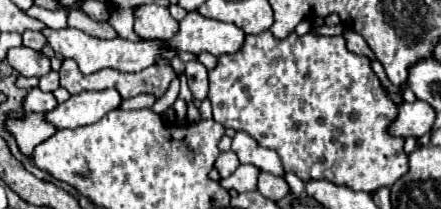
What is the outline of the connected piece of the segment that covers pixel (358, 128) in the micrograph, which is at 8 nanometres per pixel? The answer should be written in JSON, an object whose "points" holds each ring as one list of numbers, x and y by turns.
{"points":[[269,30,257,36,247,34,241,50,217,56,217,66,209,70,209,100,213,104,215,122,245,132,261,146,277,150,285,172,293,170,303,182,315,178,345,184,361,192,373,192,391,186,409,168,403,138,387,134,387,126,393,116,397,116,397,106,383,92,371,68,371,60,349,52,343,36,315,36,311,32,299,36,291,32,279,40]]}

